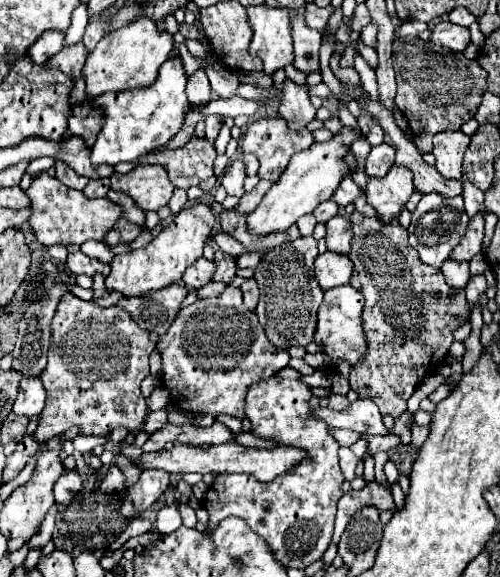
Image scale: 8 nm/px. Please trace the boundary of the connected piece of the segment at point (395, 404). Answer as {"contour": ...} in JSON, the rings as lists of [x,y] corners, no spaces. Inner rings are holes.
{"contour":[[[355,211],[351,215],[351,229],[353,241],[349,259],[355,261],[351,285],[365,297],[363,329],[369,351],[367,359],[351,369],[349,383],[351,389],[359,393],[359,399],[371,399],[379,407],[381,415],[391,415],[393,419],[397,419],[407,409],[407,399],[423,383],[423,379],[437,373],[437,367],[445,363],[445,357],[453,343],[453,331],[469,319],[471,305],[465,299],[463,289],[449,287],[441,271],[421,263],[417,251],[407,243],[407,231],[399,223],[383,225],[377,219],[369,219]]]}

